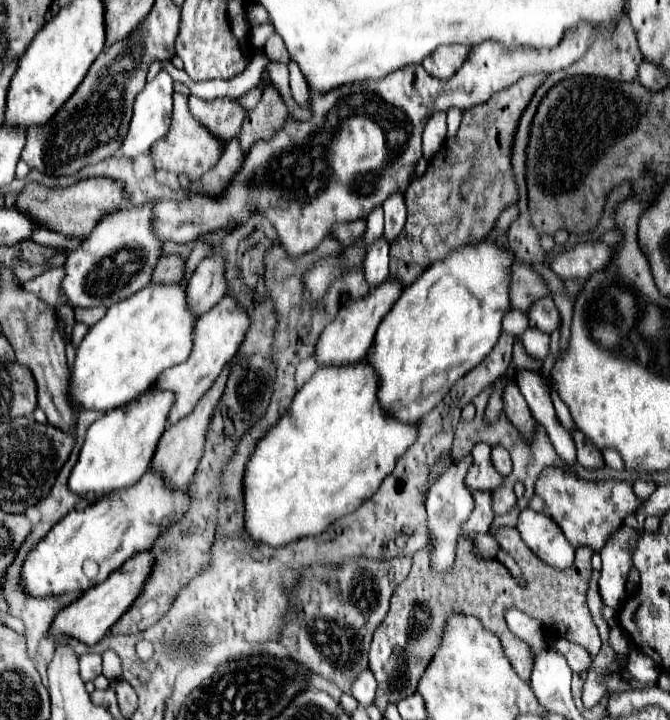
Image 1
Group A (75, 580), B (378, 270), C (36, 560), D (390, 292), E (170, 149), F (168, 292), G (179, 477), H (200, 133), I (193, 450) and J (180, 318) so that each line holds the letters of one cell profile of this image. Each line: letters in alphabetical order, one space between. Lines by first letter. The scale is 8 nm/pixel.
A C
B
D
E H
F J
G I

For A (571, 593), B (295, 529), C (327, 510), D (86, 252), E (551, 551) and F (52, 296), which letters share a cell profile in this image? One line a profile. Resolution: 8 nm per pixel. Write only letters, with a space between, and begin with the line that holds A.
A
B C
D
E
F

